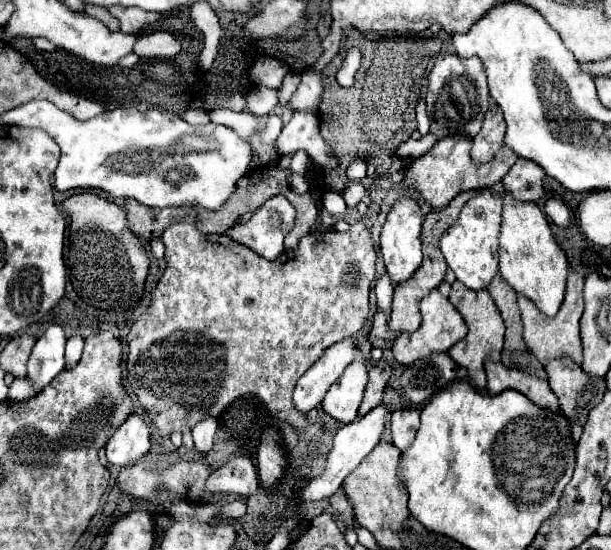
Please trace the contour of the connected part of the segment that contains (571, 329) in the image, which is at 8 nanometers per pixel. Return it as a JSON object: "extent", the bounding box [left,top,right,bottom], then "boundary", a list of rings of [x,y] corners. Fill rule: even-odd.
{"extent":[517,269,585,363],"boundary":[[[569,269],[565,299],[563,299],[561,309],[555,317],[541,315],[541,311],[537,311],[537,305],[531,299],[525,299],[525,295],[517,295],[521,319],[523,319],[523,327],[525,327],[525,333],[523,333],[525,343],[541,363],[547,363],[549,359],[563,357],[563,355],[569,355],[573,361],[581,363],[583,347],[581,347],[581,337],[579,337],[579,319],[583,315],[583,279],[585,279],[583,275]]]}

